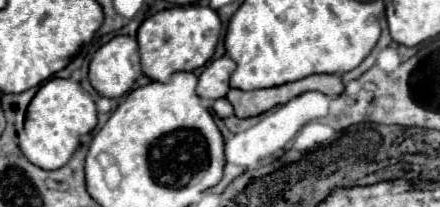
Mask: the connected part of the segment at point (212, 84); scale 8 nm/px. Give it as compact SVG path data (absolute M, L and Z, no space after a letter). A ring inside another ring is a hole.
M222 56L218 60L212 60L204 72L198 78L198 86L196 86L196 94L204 100L218 100L224 98L230 90L228 80L230 74L236 70L236 62L228 56Z

